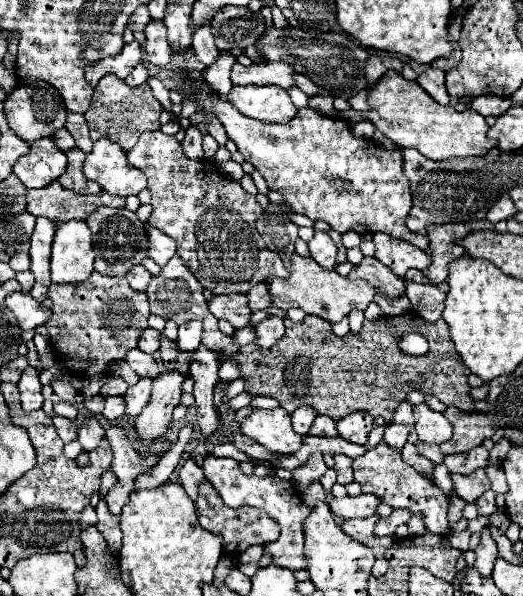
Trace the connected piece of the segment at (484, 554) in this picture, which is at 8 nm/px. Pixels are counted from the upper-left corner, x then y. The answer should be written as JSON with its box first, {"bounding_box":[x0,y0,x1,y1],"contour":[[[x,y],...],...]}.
{"bounding_box":[475,528,497,578],"contour":[[[483,528],[481,530],[481,542],[479,546],[475,548],[475,554],[477,554],[477,562],[475,562],[475,568],[481,572],[483,578],[491,578],[491,572],[493,572],[493,564],[497,560],[497,544],[489,532],[489,528]]]}

